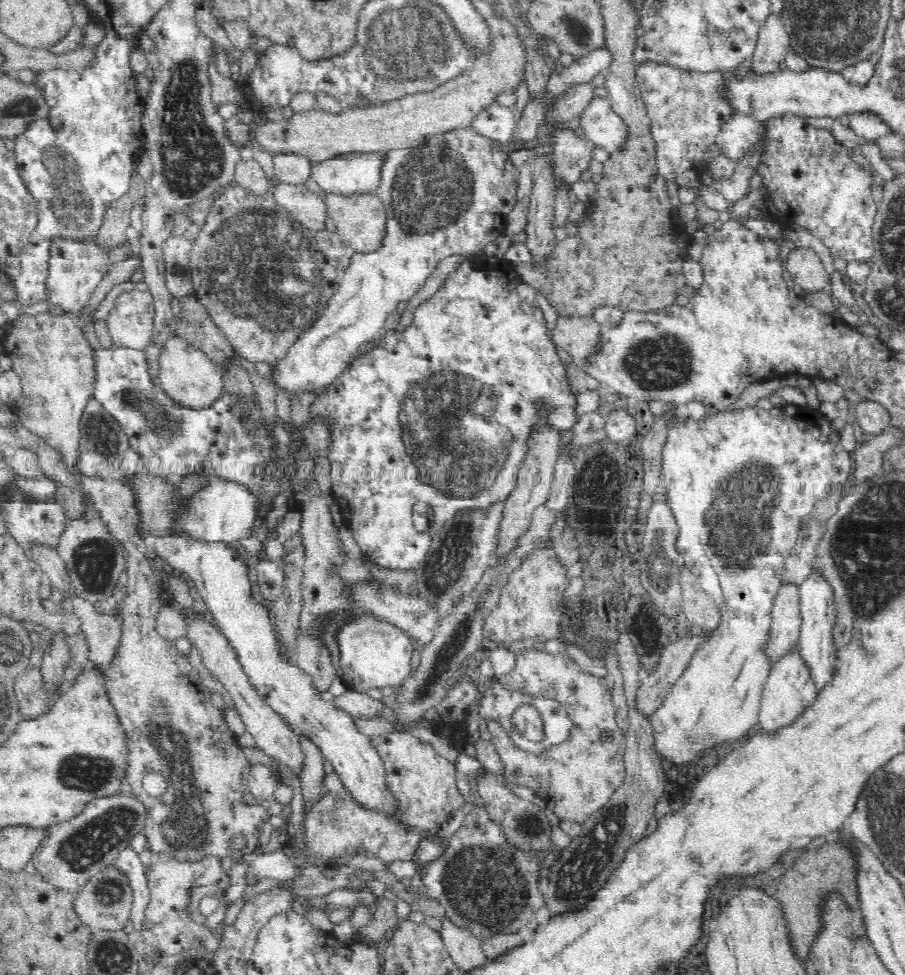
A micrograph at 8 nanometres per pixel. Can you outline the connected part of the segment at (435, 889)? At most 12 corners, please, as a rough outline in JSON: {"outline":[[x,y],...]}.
{"outline":[[484,804],[418,864],[419,894],[482,942],[531,938],[544,855]]}

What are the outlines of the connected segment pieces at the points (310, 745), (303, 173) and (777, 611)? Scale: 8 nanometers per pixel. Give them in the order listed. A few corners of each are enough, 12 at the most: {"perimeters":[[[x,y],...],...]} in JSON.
{"perimeters":[[[298,733],[303,752],[298,778],[304,813],[326,794],[324,753]],[[277,154],[275,181],[304,185],[311,162],[302,155]],[[782,582],[768,642],[773,662],[798,642],[799,584]]]}

